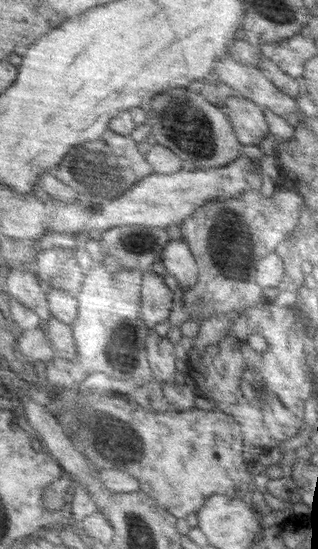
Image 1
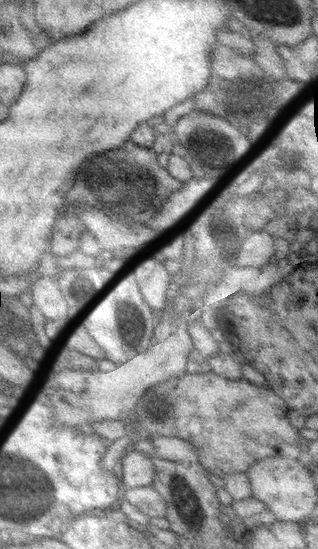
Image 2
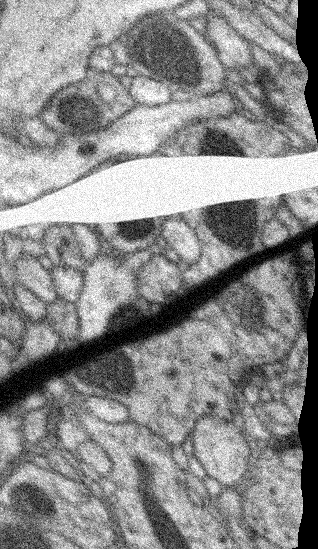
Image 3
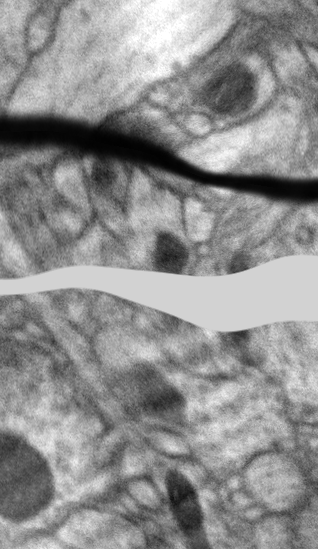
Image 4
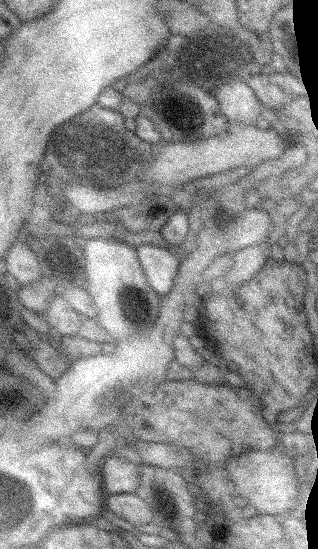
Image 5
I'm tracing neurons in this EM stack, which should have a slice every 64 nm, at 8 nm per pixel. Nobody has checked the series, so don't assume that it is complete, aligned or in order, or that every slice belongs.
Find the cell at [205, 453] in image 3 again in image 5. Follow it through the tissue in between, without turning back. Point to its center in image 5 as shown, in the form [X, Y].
[268, 479]

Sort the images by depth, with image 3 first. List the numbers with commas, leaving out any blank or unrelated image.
3, 1, 4, 2, 5

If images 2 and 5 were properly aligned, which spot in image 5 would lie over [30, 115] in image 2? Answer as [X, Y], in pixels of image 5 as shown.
[3, 92]

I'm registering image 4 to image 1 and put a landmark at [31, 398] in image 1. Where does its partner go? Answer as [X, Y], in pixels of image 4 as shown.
[73, 339]

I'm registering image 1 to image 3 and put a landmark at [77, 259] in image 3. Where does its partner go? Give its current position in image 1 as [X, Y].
[70, 277]

